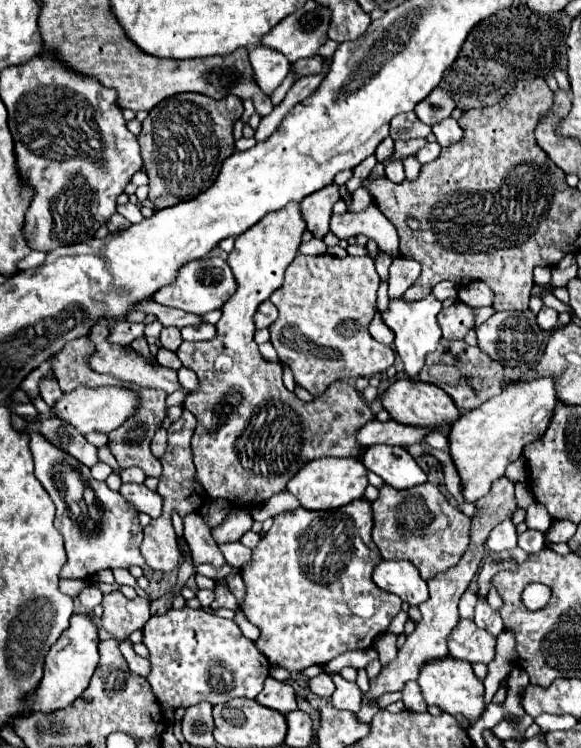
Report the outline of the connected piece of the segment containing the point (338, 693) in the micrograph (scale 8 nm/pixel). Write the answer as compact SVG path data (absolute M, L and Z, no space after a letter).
M333 673L331 677L333 677L335 687L337 687L335 693L333 693L333 697L331 697L333 707L357 713L361 709L361 699L363 699L363 693L359 691L359 687L355 683L345 681L339 673Z

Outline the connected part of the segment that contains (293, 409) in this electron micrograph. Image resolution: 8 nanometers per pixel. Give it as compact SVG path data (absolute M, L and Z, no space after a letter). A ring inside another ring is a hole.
M291 201L287 209L279 209L275 213L269 213L263 217L263 221L255 223L247 233L241 233L235 237L235 247L229 253L227 263L233 269L233 275L237 279L237 291L233 297L223 305L223 317L217 323L217 337L211 341L183 341L177 357L181 359L183 367L189 367L199 377L199 391L191 393L183 407L189 409L197 417L197 429L193 435L193 461L197 467L197 481L205 487L207 495L217 499L227 499L233 505L261 505L271 495L285 489L287 481L311 459L319 457L357 457L361 447L357 445L355 431L365 425L369 419L373 419L371 409L361 399L357 389L353 389L345 381L335 381L327 387L327 391L313 401L305 403L295 393L291 393L281 379L281 367L279 363L265 361L257 349L257 343L253 341L255 323L253 315L257 307L269 299L269 295L283 285L283 275L287 265L295 259L301 235L305 233L307 223L303 221L303 215L299 213L299 203ZM233 395L239 395L239 403L231 405L229 399Z

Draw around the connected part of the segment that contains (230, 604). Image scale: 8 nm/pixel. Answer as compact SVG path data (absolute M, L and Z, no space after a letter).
M219 579L219 581L217 581L217 587L215 587L215 601L211 603L211 607L213 607L213 609L217 609L217 607L227 607L227 609L233 609L233 611L237 609L237 601L235 601L233 593L229 591L225 579Z

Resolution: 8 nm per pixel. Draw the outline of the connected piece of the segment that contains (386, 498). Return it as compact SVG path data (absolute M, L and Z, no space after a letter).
M421 483L403 491L393 489L391 485L383 485L379 497L373 501L373 519L373 541L379 547L383 559L411 561L425 581L457 565L459 557L469 545L471 519L455 509L431 483Z

